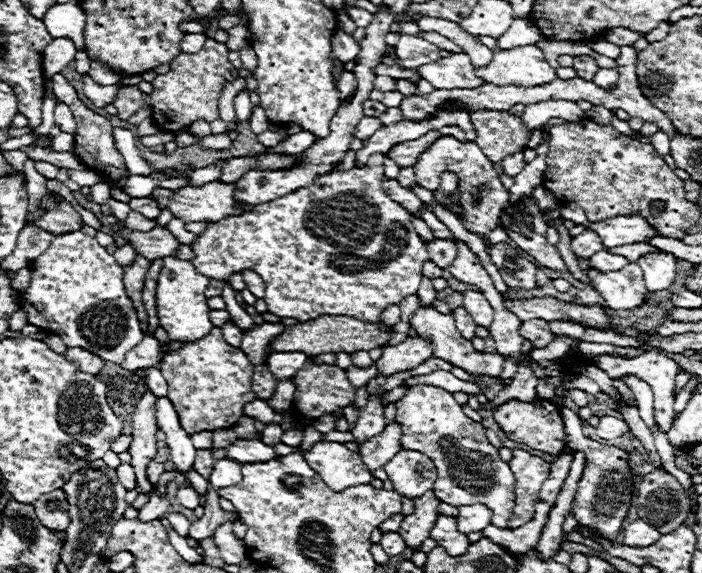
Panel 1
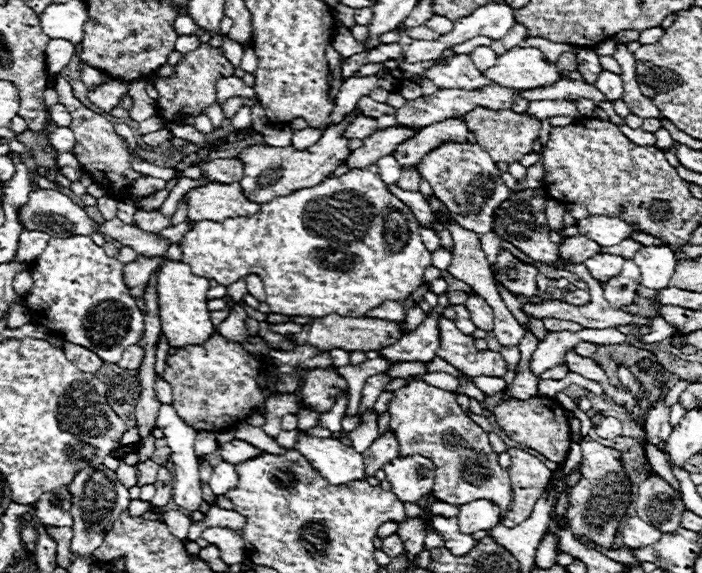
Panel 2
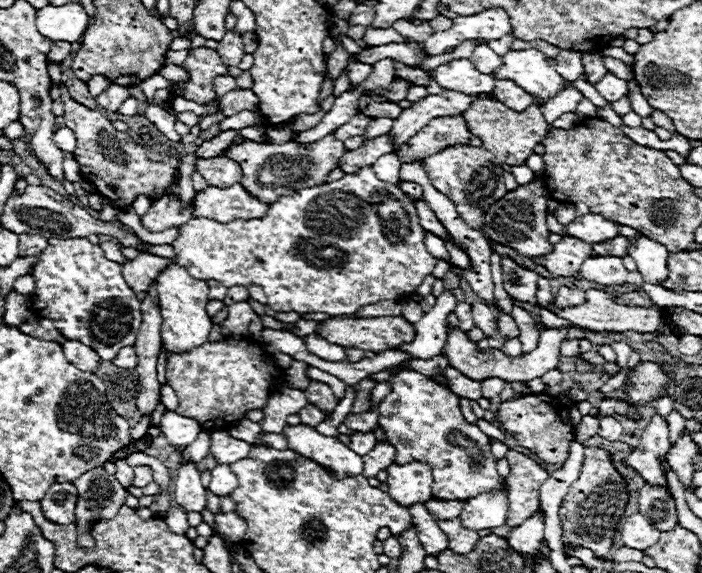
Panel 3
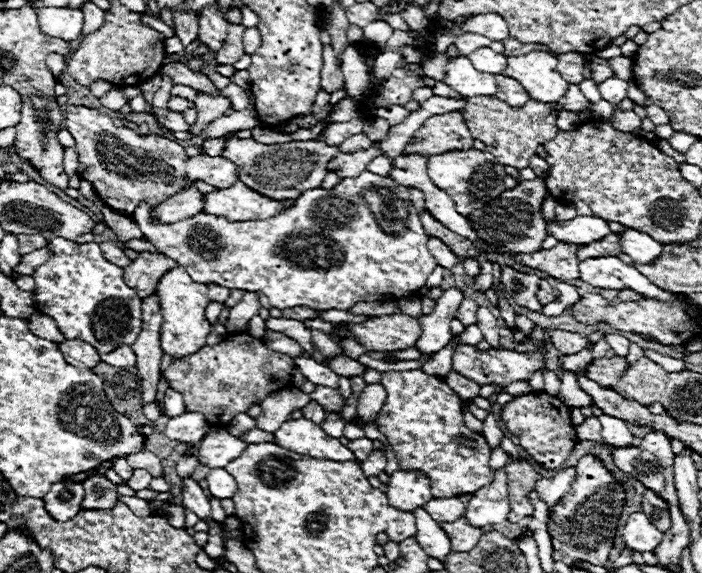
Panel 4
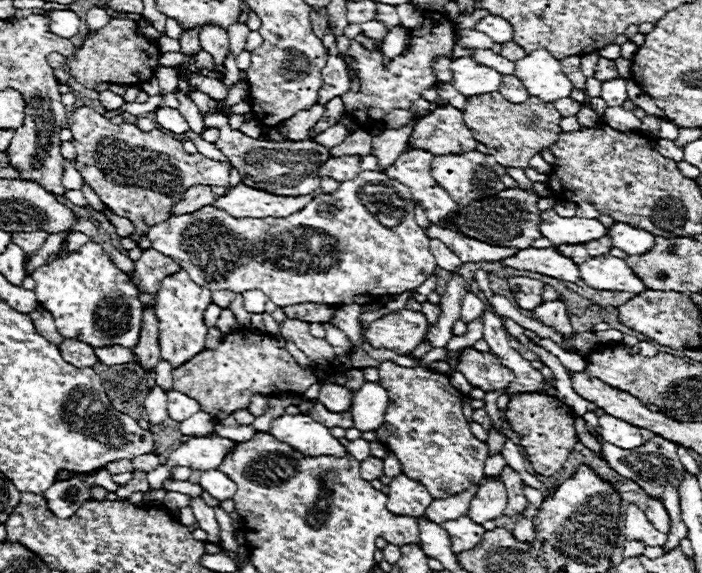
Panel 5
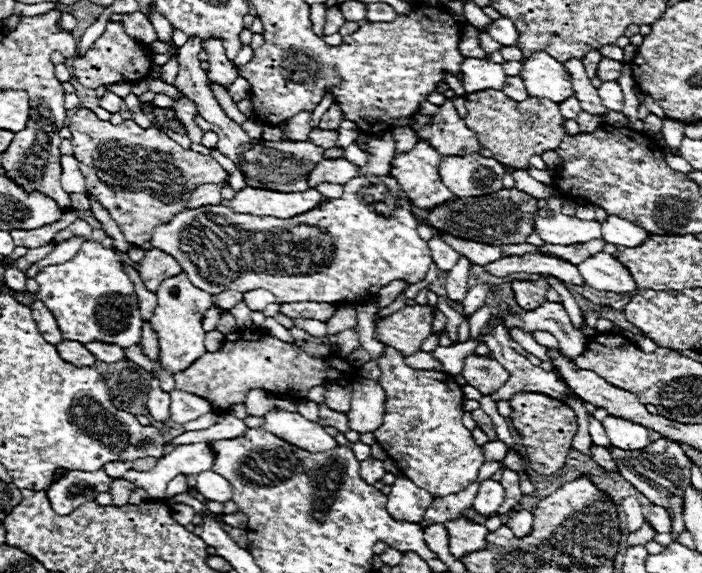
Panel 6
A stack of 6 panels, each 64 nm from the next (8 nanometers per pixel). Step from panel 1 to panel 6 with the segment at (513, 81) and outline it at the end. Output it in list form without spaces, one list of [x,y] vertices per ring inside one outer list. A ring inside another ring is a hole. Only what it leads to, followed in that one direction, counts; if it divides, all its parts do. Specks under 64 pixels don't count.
[[[542,50],[524,60],[520,78],[526,82],[526,90],[530,90],[530,96],[534,98],[548,98],[560,104],[574,96],[568,70]]]

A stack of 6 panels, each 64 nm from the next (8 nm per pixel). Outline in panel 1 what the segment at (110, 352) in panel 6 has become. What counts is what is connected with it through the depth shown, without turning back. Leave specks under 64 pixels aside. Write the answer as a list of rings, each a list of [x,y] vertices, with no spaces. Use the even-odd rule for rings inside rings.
[[[146,336],[138,346],[134,346],[134,350],[130,350],[130,354],[126,354],[122,368],[128,368],[130,372],[134,372],[140,368],[158,366],[160,360],[162,360],[162,352],[160,352],[158,340],[152,336]]]

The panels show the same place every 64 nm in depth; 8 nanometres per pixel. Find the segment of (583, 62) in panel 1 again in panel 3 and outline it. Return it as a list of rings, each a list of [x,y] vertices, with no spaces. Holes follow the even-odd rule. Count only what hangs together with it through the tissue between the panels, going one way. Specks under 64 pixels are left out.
[[[592,52],[592,54],[582,54],[582,64],[584,64],[584,74],[586,74],[586,80],[590,84],[596,84],[600,82],[608,70],[604,68],[604,62],[602,62],[602,56],[598,52]]]

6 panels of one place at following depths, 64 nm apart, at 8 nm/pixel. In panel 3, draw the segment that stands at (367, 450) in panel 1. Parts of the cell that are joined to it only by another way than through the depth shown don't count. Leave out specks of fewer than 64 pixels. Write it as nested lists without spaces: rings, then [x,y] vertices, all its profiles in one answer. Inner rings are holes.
[[[378,442],[374,446],[374,450],[370,450],[370,454],[366,454],[362,460],[364,460],[364,476],[370,478],[370,476],[376,476],[380,470],[386,470],[386,466],[390,466],[394,462],[394,456],[396,456],[396,450],[392,444],[388,442]]]

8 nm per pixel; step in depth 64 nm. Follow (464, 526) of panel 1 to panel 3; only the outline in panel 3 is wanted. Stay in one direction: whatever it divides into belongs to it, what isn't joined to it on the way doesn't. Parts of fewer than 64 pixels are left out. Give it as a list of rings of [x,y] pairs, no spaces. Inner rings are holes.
[[[496,490],[490,494],[478,494],[470,498],[460,514],[460,520],[470,530],[496,528],[506,522],[508,496],[506,490]]]

